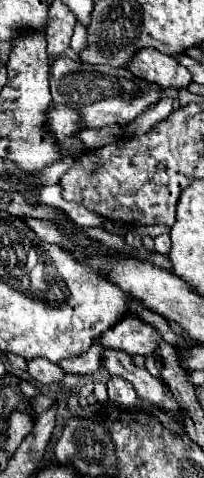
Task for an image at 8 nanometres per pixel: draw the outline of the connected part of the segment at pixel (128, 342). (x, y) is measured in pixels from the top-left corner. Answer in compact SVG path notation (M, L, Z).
M126 314L118 324L108 328L96 342L104 348L122 350L130 356L148 356L156 350L160 340L160 334L150 324L144 324L140 318Z

